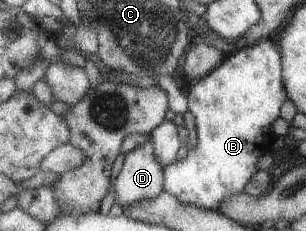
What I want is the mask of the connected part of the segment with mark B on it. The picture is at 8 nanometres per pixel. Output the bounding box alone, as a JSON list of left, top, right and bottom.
[163,38,289,212]

